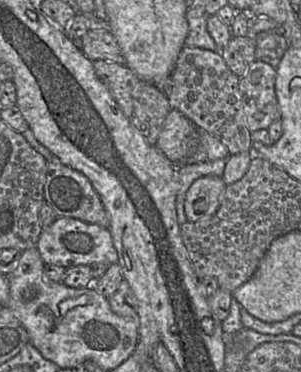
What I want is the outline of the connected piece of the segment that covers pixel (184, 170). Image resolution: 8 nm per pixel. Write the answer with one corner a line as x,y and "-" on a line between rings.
218,159
215,161
183,164
178,167
178,175
180,181
180,189
176,195
176,214
179,225
186,223
184,203
187,190
191,184
198,178
214,175
222,177
227,159

